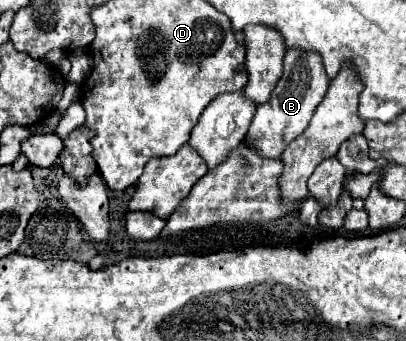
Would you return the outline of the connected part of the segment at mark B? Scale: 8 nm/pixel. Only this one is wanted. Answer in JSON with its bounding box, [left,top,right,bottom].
[244,52,328,160]

